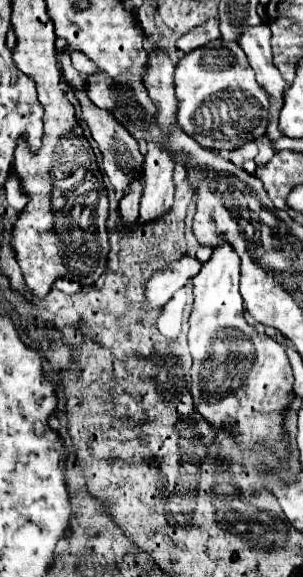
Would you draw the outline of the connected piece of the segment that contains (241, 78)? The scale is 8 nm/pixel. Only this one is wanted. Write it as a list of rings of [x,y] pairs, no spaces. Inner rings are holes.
[[[196,48],[188,52],[178,64],[176,64],[176,74],[174,74],[174,90],[178,98],[178,124],[182,130],[198,138],[202,136],[202,148],[208,150],[234,150],[240,148],[242,144],[256,140],[264,136],[266,124],[268,124],[268,94],[256,84],[254,70],[246,62],[236,64],[234,68],[230,66],[230,54],[224,48]]]

